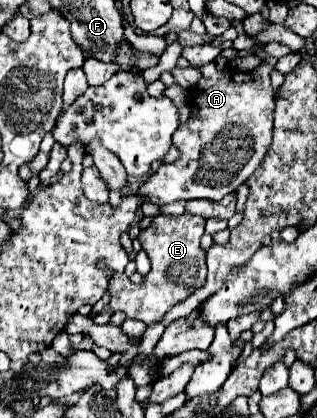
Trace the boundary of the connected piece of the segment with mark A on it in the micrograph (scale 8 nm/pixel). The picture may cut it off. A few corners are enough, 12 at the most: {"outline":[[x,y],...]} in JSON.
{"outline":[[272,66],[218,72],[192,92],[180,160],[142,202],[222,200],[262,164]]}

